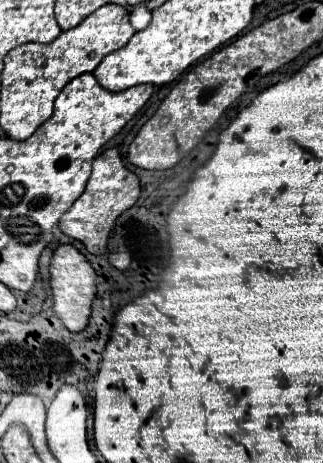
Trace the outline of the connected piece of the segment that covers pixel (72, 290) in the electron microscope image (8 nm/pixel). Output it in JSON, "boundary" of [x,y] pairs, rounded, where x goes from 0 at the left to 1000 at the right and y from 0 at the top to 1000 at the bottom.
{"boundary":[[[186,527],[167,540],[155,562],[155,622],[167,639],[167,674],[198,695],[198,704],[217,717],[260,713],[279,687],[285,644],[297,639],[297,587],[223,527]]]}

